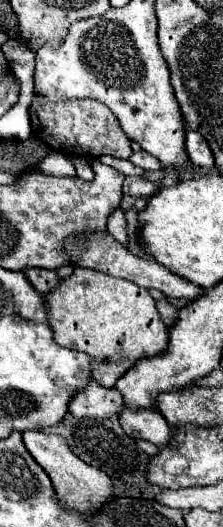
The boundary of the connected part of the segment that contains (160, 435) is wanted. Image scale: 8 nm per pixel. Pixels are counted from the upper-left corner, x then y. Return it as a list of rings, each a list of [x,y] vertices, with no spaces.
[[[123,408],[123,412],[119,414],[119,422],[131,438],[149,440],[155,446],[163,446],[171,438],[171,426],[167,424],[167,420],[163,420],[163,416],[157,410],[131,412],[129,408]]]

